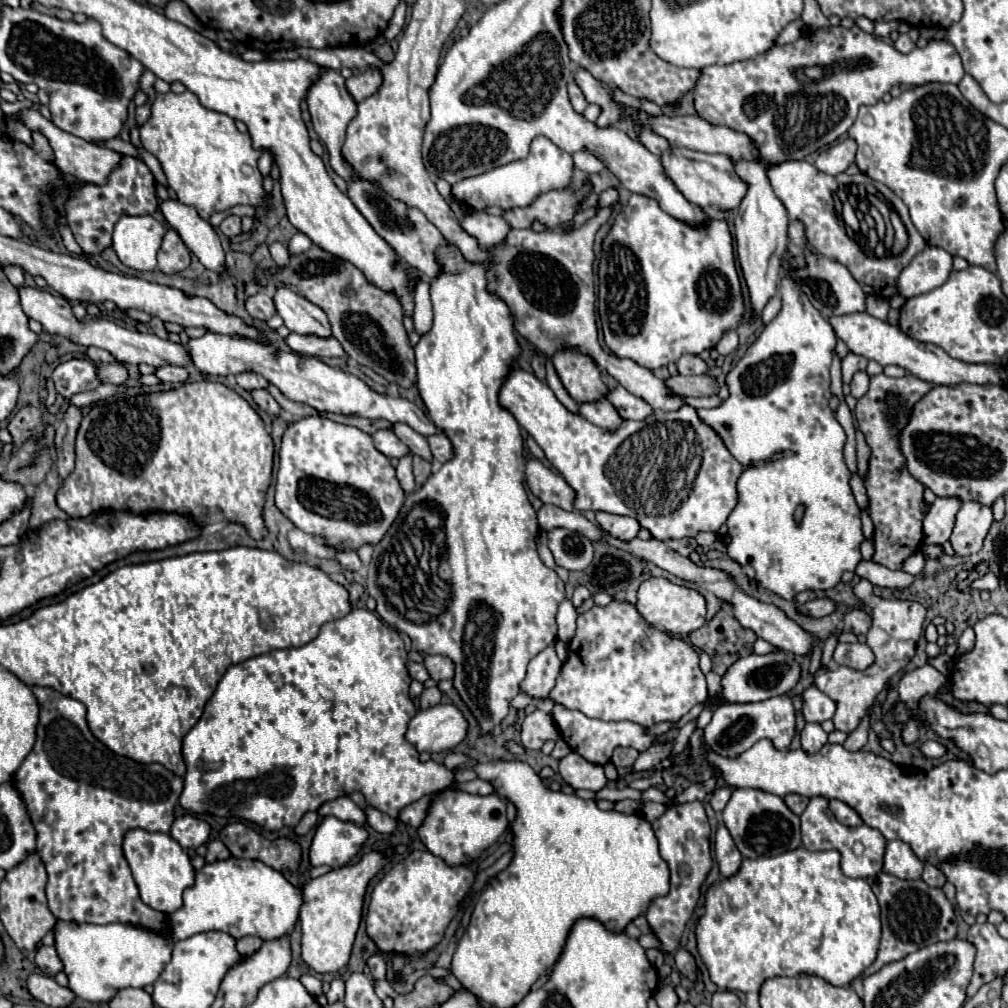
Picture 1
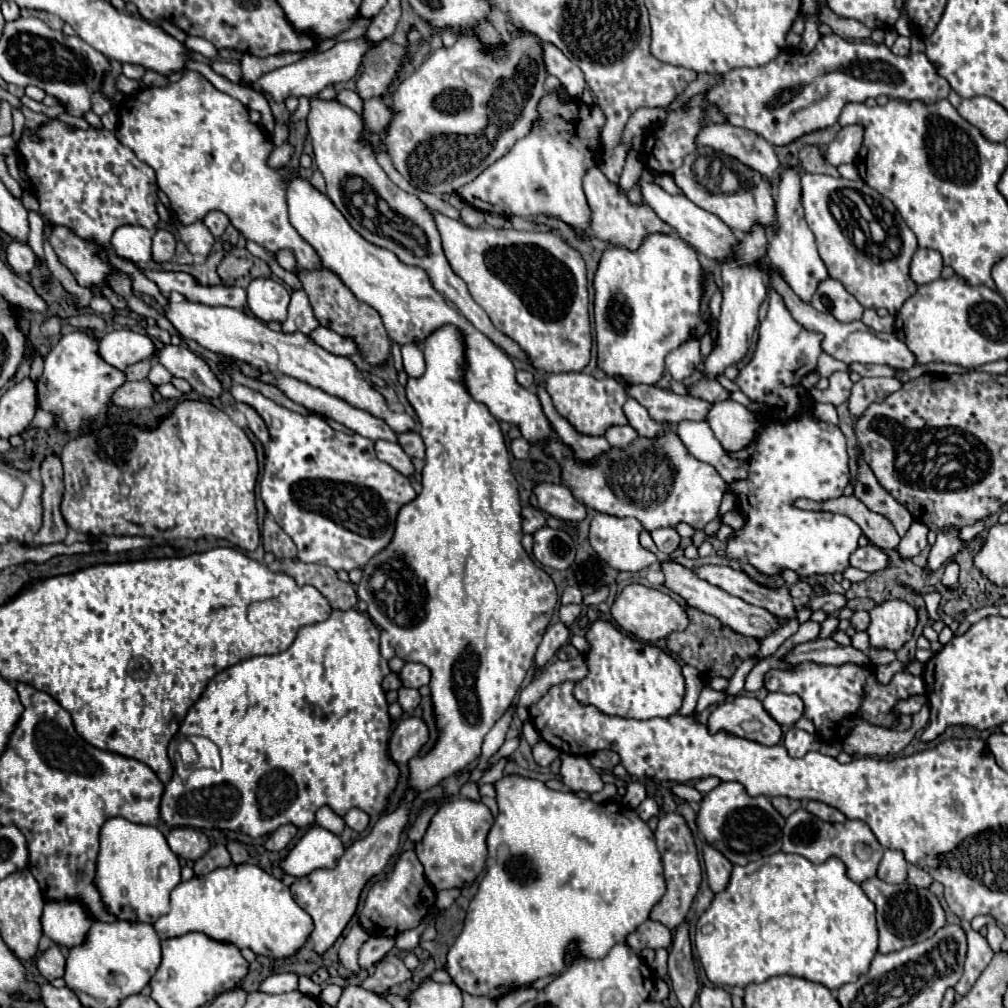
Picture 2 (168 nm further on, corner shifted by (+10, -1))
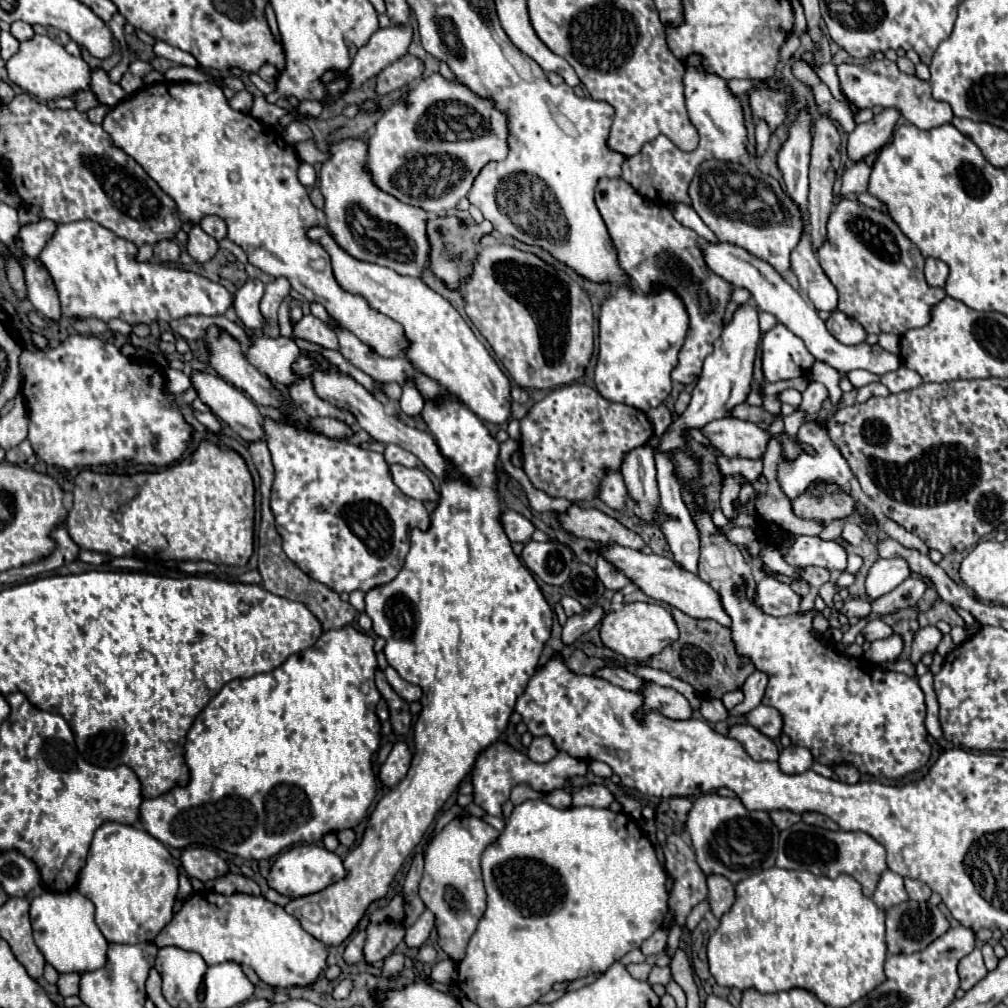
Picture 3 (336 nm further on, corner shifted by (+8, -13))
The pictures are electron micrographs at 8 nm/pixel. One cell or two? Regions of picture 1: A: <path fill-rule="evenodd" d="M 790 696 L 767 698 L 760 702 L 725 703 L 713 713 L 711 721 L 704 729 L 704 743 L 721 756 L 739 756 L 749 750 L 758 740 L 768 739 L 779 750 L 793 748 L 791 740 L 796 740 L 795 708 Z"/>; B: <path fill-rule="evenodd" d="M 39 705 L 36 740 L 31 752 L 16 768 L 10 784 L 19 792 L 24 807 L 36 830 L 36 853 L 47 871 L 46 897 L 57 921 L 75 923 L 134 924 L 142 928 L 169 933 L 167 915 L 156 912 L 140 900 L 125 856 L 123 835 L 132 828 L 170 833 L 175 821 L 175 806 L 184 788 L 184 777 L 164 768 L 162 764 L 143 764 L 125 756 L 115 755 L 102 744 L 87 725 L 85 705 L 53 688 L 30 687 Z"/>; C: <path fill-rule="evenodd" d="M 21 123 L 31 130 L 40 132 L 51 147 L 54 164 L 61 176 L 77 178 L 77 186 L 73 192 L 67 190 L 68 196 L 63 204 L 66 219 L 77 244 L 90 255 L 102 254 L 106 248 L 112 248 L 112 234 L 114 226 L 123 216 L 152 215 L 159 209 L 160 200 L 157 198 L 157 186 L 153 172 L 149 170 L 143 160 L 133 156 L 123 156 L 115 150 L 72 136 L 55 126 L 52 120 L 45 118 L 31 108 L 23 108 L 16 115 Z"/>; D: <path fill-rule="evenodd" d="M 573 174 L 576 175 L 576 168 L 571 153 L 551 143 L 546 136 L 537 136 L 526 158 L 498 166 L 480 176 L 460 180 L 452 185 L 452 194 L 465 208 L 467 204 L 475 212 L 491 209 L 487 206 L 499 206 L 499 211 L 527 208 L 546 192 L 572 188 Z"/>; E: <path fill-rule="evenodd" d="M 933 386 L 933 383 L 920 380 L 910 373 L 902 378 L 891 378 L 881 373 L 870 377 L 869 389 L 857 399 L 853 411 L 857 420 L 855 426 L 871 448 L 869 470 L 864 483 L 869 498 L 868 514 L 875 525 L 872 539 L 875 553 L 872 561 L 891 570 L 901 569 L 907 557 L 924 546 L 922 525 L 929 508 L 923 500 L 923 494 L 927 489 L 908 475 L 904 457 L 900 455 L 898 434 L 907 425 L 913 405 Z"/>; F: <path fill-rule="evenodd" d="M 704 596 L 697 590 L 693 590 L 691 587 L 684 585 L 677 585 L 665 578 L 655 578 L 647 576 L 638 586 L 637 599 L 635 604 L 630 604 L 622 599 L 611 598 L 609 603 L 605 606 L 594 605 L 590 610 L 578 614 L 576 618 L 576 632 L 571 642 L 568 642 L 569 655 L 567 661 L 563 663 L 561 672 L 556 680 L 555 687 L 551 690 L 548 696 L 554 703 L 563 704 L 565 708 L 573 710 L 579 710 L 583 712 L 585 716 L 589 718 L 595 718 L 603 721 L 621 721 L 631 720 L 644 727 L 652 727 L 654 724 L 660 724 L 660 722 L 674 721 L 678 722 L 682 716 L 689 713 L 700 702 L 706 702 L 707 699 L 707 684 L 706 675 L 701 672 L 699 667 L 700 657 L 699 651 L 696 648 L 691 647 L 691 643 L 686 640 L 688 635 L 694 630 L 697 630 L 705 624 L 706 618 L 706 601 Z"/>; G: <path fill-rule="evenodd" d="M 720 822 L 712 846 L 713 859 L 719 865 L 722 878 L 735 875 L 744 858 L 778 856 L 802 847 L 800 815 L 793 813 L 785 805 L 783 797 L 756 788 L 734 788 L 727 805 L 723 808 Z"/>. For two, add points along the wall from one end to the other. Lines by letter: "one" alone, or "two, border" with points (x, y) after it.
A: one
B: one
C: two, border (121, 154), (118, 163), (103, 183), (84, 182), (81, 184)
D: one
E: one
F: two, border (634, 604), (638, 613), (648, 623), (666, 631), (670, 635), (681, 636), (685, 639)
G: two, border (721, 824), (726, 828), (743, 859)

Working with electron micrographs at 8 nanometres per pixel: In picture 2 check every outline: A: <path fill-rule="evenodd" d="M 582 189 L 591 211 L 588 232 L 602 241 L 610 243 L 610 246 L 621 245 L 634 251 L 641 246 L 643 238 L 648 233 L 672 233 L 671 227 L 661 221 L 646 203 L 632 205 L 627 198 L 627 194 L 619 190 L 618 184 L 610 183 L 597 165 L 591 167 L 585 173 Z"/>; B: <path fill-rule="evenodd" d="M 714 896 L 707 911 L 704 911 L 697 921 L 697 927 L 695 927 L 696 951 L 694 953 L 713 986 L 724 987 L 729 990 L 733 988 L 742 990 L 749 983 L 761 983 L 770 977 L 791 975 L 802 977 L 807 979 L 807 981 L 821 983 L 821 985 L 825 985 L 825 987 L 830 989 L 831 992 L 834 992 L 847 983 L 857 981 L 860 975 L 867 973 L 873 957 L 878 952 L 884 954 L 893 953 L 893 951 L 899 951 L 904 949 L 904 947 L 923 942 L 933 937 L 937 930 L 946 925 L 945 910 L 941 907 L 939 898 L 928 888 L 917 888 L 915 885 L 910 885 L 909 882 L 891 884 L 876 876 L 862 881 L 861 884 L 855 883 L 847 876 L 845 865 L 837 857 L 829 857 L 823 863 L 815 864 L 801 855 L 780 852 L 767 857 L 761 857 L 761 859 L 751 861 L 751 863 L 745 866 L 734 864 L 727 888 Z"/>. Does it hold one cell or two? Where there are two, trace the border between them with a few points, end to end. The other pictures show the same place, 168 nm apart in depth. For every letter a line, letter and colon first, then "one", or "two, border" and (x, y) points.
A: one
B: two, border (860, 884), (864, 894), (874, 904), (878, 951)

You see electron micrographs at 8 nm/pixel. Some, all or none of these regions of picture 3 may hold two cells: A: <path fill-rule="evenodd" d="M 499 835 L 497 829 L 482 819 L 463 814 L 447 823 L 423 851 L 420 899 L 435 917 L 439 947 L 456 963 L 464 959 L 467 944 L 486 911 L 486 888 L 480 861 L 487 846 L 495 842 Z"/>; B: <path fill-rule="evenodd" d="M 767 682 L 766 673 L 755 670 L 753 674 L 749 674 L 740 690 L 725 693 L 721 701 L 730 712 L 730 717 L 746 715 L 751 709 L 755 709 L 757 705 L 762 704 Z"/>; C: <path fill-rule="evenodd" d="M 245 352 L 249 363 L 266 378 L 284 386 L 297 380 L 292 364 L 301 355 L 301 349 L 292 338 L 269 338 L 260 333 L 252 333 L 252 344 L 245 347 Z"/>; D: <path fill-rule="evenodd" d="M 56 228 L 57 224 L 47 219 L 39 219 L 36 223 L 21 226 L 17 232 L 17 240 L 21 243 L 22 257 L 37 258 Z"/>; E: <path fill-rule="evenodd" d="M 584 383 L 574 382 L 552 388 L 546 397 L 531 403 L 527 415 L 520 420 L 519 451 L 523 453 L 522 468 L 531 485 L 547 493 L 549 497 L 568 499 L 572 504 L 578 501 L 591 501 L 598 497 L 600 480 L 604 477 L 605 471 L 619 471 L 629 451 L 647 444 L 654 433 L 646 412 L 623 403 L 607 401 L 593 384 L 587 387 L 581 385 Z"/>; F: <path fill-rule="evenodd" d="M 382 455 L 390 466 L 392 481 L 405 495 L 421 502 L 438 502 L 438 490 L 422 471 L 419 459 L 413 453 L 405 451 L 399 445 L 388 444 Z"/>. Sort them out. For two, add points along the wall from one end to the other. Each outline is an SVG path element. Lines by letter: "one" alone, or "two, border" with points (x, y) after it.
A: one
B: two, border (740, 690), (743, 699), (728, 710)
C: one
D: one
E: one
F: two, border (390, 466), (394, 463), (409, 467), (420, 466)

